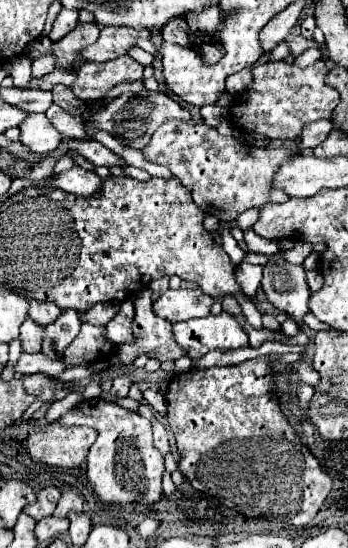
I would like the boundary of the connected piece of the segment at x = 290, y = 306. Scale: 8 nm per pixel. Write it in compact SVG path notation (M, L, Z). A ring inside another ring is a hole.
M271 259L263 265L261 287L267 299L295 321L301 321L309 311L309 287L303 267L291 265L285 259Z

